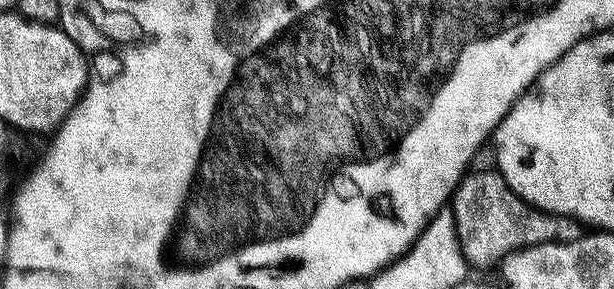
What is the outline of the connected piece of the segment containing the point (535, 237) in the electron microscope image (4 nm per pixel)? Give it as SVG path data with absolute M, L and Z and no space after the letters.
M498 170L466 174L453 192L451 210L461 253L470 268L496 268L516 251L537 247L540 243L570 243L583 234L582 224L576 219L551 215L520 199Z

